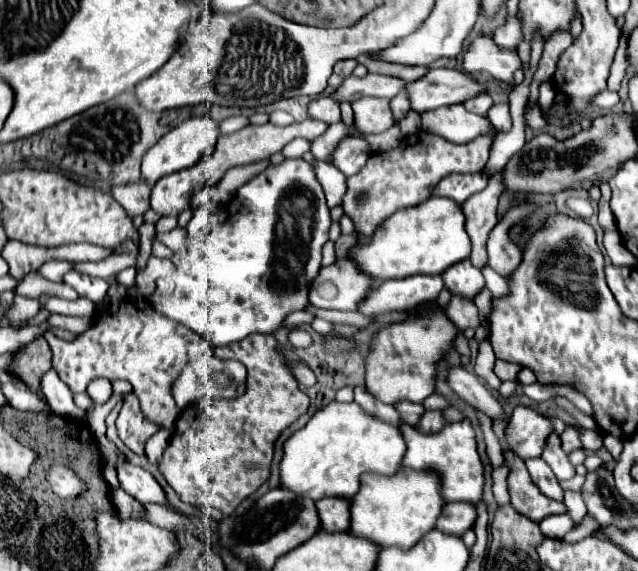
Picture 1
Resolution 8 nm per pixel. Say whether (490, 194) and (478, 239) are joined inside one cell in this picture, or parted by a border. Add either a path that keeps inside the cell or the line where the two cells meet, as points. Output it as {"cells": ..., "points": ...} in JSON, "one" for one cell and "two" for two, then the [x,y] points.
{"cells":"one","points":[[488,225]]}

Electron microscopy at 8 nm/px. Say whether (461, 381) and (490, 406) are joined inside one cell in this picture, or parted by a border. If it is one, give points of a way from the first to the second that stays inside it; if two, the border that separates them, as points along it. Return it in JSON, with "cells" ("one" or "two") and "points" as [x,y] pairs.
{"cells":"one","points":[[476,389]]}

